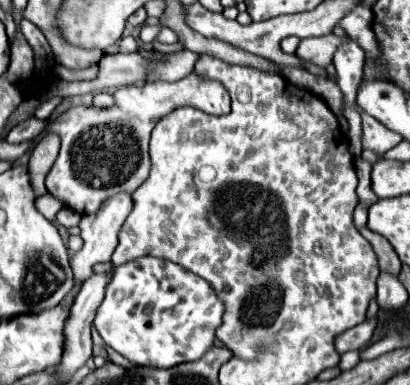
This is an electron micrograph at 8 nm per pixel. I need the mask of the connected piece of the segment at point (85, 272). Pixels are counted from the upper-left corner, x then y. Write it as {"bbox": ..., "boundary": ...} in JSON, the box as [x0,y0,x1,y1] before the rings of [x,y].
{"bbox":[62,193,132,307],"boundary":[[[116,193],[112,197],[108,197],[108,201],[104,201],[104,205],[100,205],[100,209],[92,215],[82,215],[82,221],[80,221],[80,237],[84,239],[84,247],[72,255],[70,259],[70,267],[74,271],[74,289],[66,295],[66,299],[62,301],[66,307],[70,307],[74,303],[74,297],[76,293],[80,291],[82,283],[92,275],[92,265],[94,263],[104,263],[104,261],[110,261],[116,245],[118,245],[118,231],[122,227],[122,223],[126,221],[126,217],[130,215],[132,211],[132,195],[130,193]]]}

